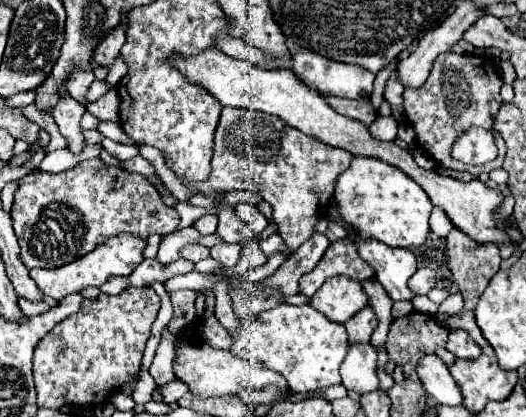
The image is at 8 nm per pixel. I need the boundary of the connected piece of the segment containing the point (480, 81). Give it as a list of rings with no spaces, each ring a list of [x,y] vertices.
[[[456,53],[438,55],[426,83],[420,89],[404,91],[406,117],[416,131],[418,147],[426,151],[438,165],[448,169],[450,149],[460,133],[474,125],[492,131],[494,119],[502,105],[500,87],[500,75],[496,73],[496,67],[492,69],[492,61],[488,57]]]

